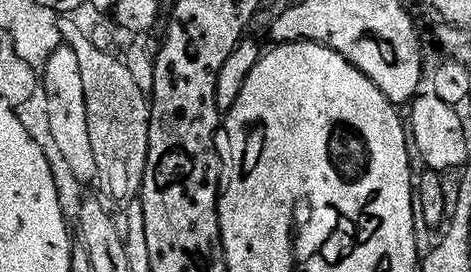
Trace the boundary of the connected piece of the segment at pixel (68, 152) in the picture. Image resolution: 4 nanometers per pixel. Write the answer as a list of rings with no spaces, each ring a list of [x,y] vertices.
[[[62,44],[43,69],[45,83],[43,89],[49,98],[51,119],[50,137],[57,142],[59,152],[66,160],[74,178],[87,184],[95,182],[99,177],[96,155],[90,139],[88,110],[85,105],[85,86],[81,77],[81,64],[73,46]]]

